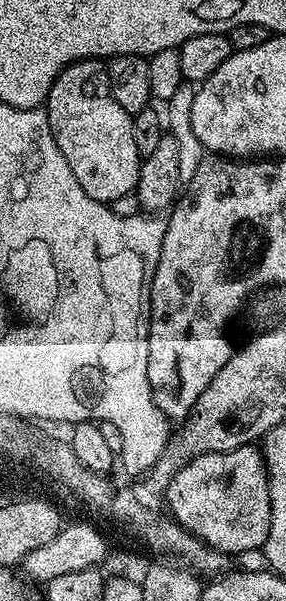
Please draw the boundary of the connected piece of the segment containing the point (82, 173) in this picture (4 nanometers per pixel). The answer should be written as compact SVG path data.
M103 60L74 61L65 67L54 79L54 87L50 87L46 112L58 151L70 163L78 187L90 199L110 203L121 195L136 192L142 158L134 143L133 114L114 103Z

